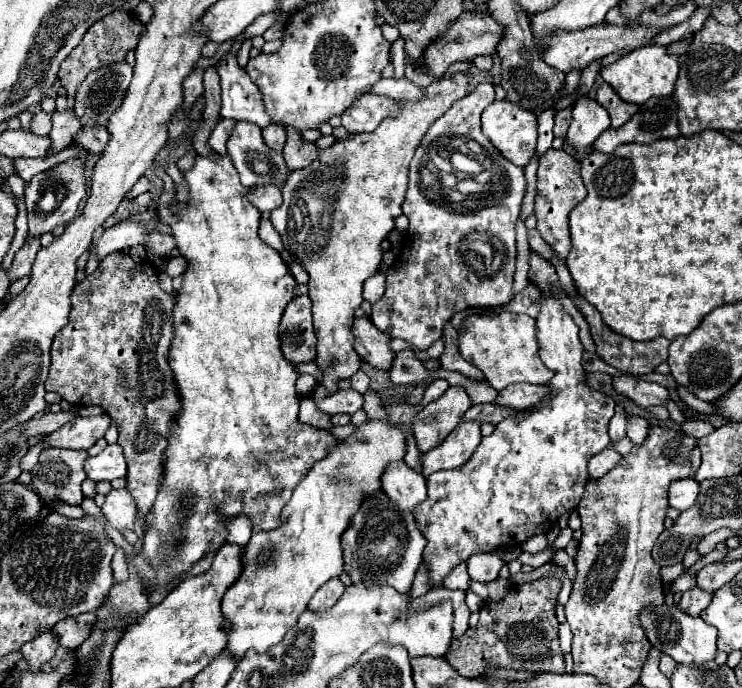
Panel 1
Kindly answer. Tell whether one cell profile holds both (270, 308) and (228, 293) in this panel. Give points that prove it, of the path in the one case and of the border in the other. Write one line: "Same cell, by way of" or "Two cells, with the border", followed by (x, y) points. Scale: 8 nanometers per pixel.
Same cell, by way of (251, 297)

